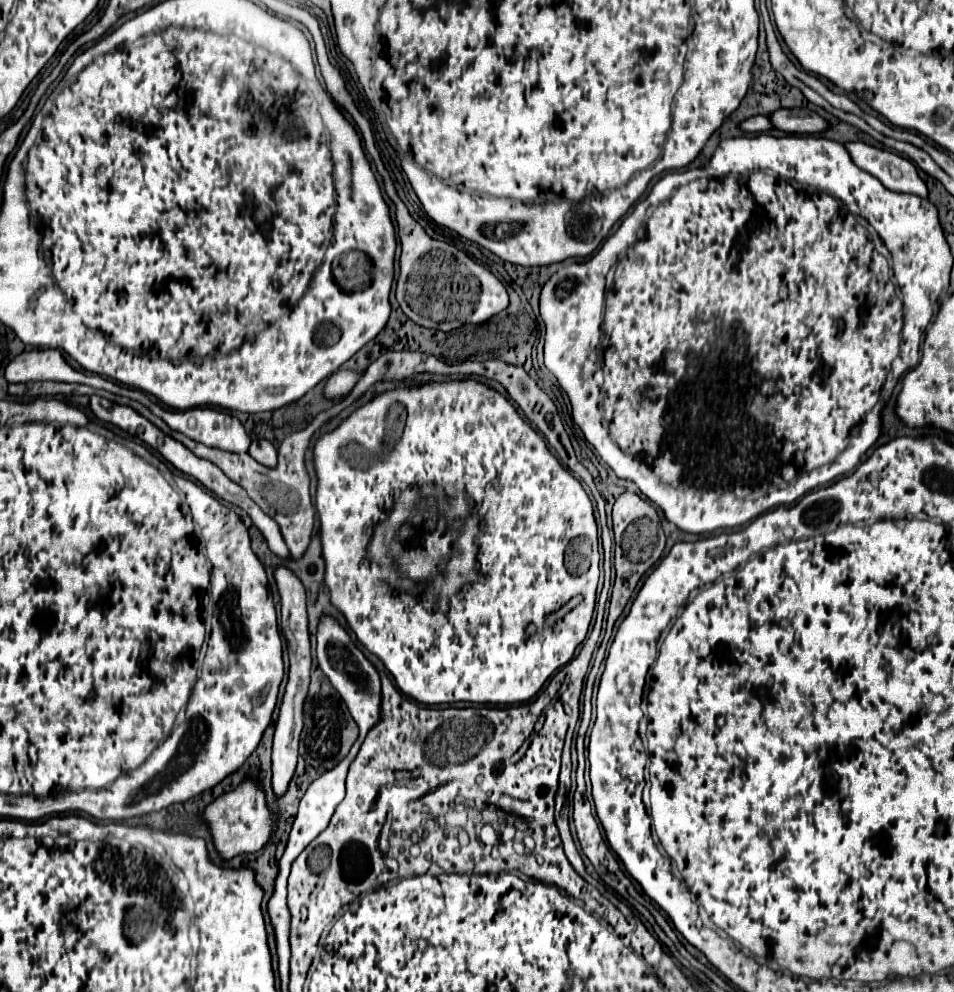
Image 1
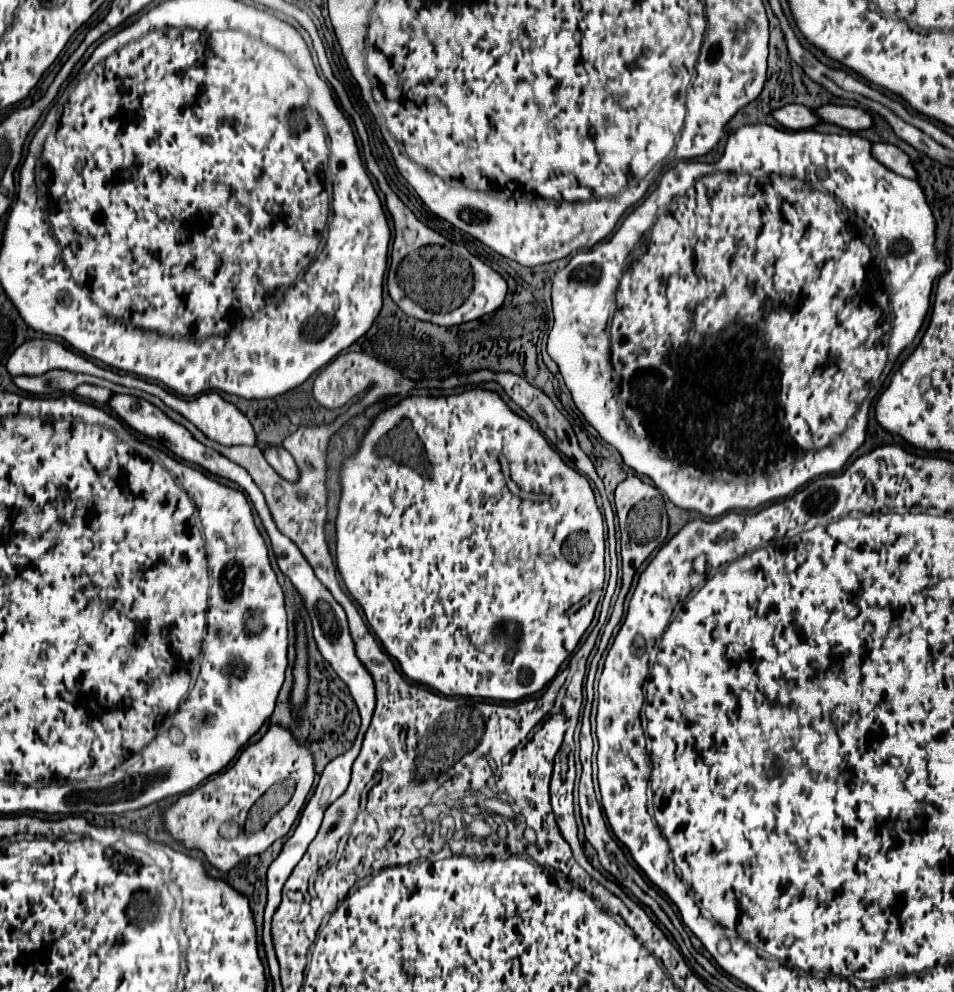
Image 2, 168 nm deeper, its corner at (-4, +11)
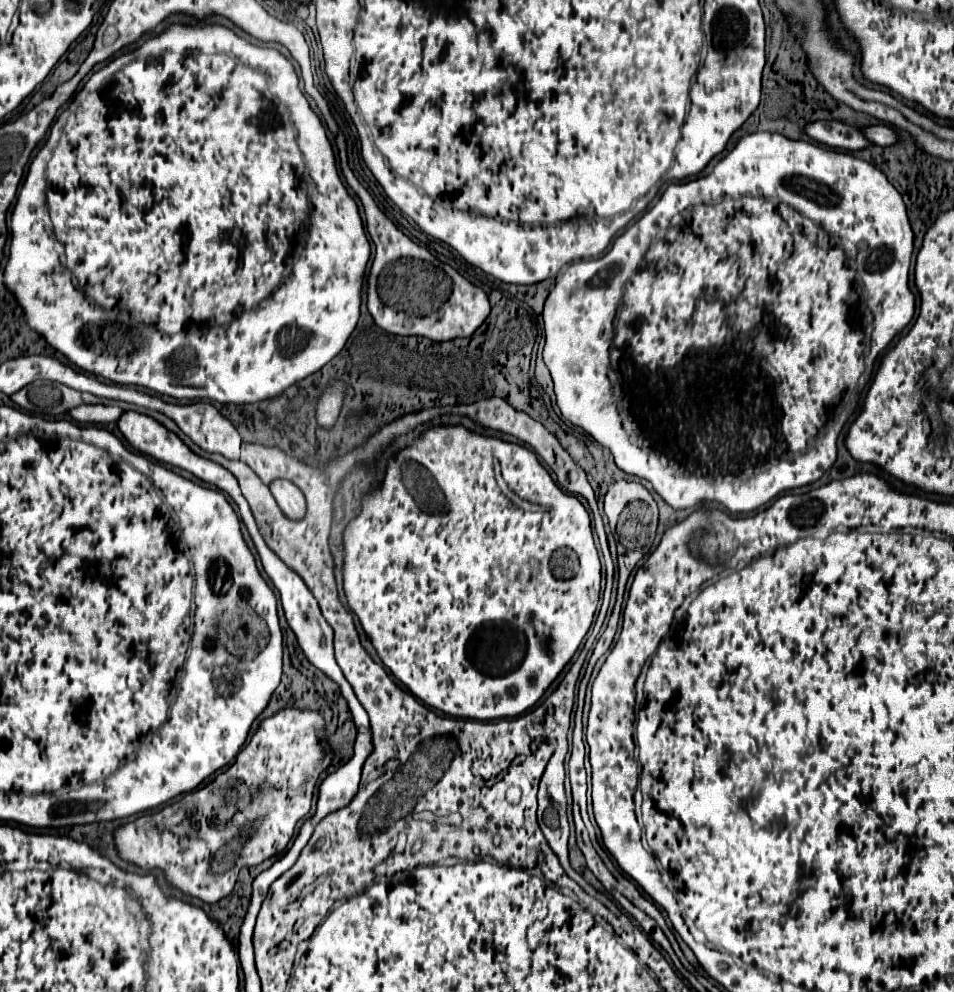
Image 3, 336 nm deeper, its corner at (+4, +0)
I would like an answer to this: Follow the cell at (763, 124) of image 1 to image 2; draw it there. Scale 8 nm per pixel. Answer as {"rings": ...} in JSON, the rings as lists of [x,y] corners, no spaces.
{"rings":[[[784,105],[772,111],[772,117],[786,129],[808,129],[820,123],[820,119],[812,113],[812,109],[804,105]]]}

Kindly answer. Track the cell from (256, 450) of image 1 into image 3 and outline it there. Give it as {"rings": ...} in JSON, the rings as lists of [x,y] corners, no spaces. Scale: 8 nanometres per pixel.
{"rings":[[[274,480],[270,484],[270,490],[280,506],[280,510],[290,518],[290,520],[302,520],[306,514],[306,500],[304,494],[288,480]]]}

